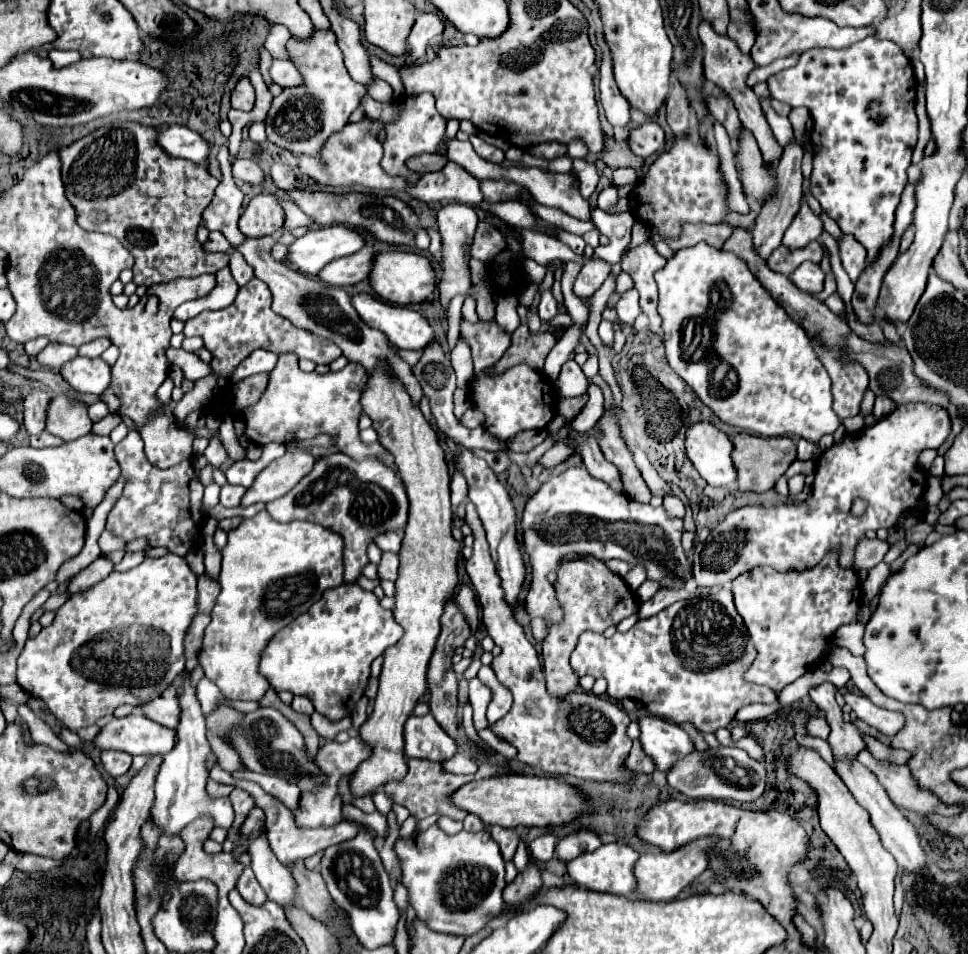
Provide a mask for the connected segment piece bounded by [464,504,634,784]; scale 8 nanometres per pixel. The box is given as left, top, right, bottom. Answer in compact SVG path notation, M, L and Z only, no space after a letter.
M472 504L466 506L464 520L474 532L474 552L466 562L466 572L482 606L482 622L488 630L488 636L502 648L502 654L492 660L492 670L496 672L498 680L514 694L510 712L492 724L490 730L500 740L510 742L518 750L520 762L538 766L548 774L570 774L582 780L632 784L634 774L626 770L626 756L632 748L632 740L626 734L630 716L614 702L602 700L596 694L574 692L566 698L552 698L546 692L546 680L536 650L526 640L522 626L516 622L508 604L502 600L504 590L490 558L482 522Z

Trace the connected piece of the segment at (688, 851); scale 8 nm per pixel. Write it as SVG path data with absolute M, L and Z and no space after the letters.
M700 838L680 850L674 852L658 852L658 854L642 854L636 862L634 876L636 876L636 900L650 900L650 902L668 902L674 900L682 888L686 888L696 876L700 876L706 870L706 848L712 846L712 842L718 838Z

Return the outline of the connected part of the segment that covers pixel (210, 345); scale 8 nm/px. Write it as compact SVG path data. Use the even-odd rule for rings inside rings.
M254 278L244 288L240 288L238 298L234 304L222 310L208 310L200 312L198 316L184 322L184 336L200 336L204 340L204 348L208 348L214 354L214 360L210 366L216 374L228 378L232 370L256 348L266 348L274 354L296 354L298 358L312 360L314 364L330 364L340 356L340 348L332 346L332 342L324 338L316 338L316 334L308 334L306 330L300 330L292 326L286 318L278 316L272 308L272 292L264 282Z

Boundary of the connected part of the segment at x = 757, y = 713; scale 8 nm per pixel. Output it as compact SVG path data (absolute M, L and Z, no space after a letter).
M778 700L772 702L772 704L752 704L752 706L746 706L742 708L738 714L736 714L736 720L740 722L750 722L750 720L756 720L756 718L770 718L778 712L780 704Z

